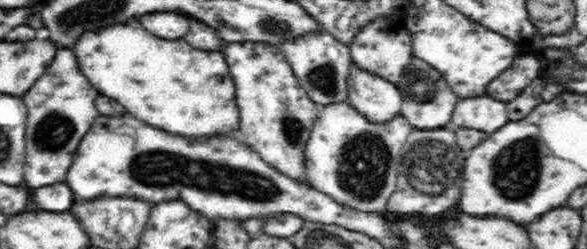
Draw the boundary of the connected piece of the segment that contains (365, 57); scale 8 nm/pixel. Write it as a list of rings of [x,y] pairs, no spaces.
[[[379,18],[379,20],[373,19],[368,25],[361,27],[349,44],[350,55],[359,69],[375,73],[375,75],[385,77],[385,80],[397,84],[414,56],[413,41],[411,42],[409,34],[407,36],[387,36],[391,28],[387,28],[385,24],[387,24],[387,20]]]

